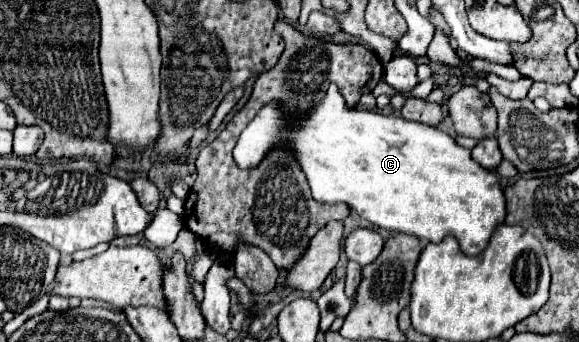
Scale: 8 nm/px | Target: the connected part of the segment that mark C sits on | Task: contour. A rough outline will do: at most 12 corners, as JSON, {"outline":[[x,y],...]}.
{"outline":[[263,106],[233,148],[293,152],[317,202],[483,252],[499,180],[435,126]]}

